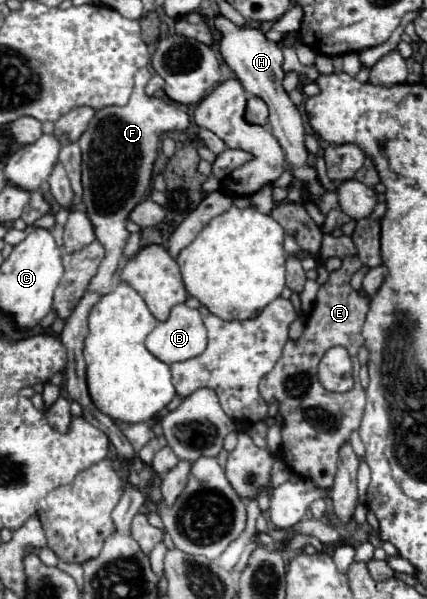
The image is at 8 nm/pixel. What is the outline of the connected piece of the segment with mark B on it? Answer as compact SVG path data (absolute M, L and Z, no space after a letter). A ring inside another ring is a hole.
M176 305L170 317L146 337L146 349L166 365L200 355L206 349L206 327L198 309Z

